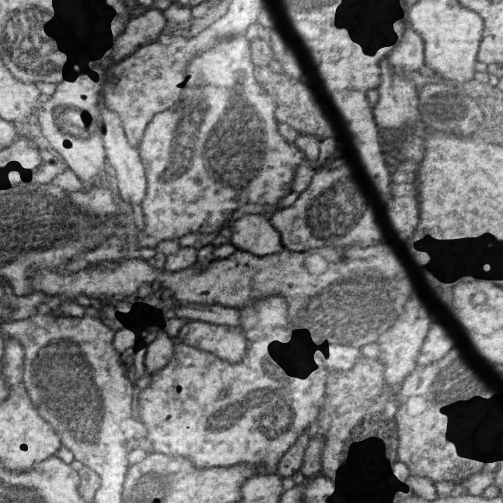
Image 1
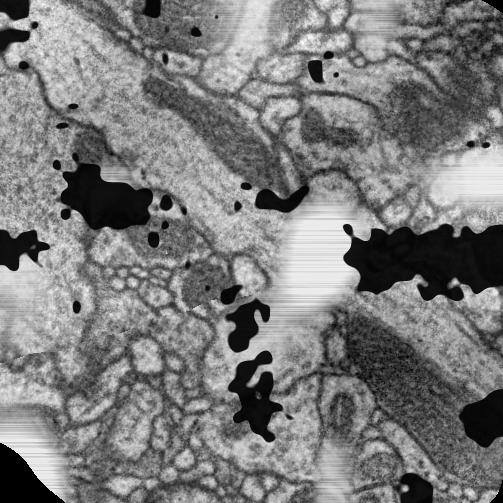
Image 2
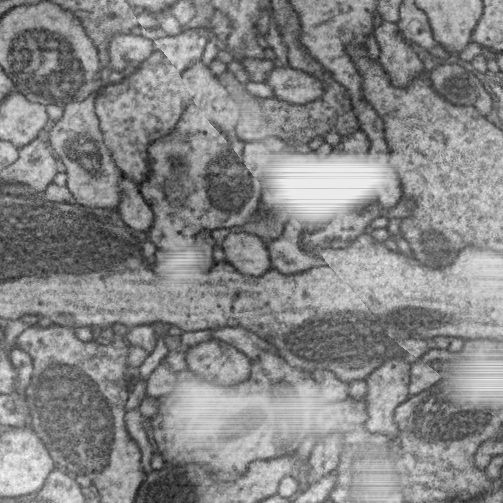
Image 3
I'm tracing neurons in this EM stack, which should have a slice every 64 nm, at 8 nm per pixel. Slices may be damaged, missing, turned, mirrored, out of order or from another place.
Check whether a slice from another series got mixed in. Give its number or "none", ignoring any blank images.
none

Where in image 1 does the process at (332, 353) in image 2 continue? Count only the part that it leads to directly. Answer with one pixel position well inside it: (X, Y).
(133, 185)

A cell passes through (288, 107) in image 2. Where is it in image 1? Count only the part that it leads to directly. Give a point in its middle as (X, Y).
(339, 358)

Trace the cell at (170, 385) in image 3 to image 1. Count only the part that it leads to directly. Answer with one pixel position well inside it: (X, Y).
(160, 353)

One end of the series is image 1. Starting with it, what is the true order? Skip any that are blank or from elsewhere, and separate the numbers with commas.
1, 3, 2

